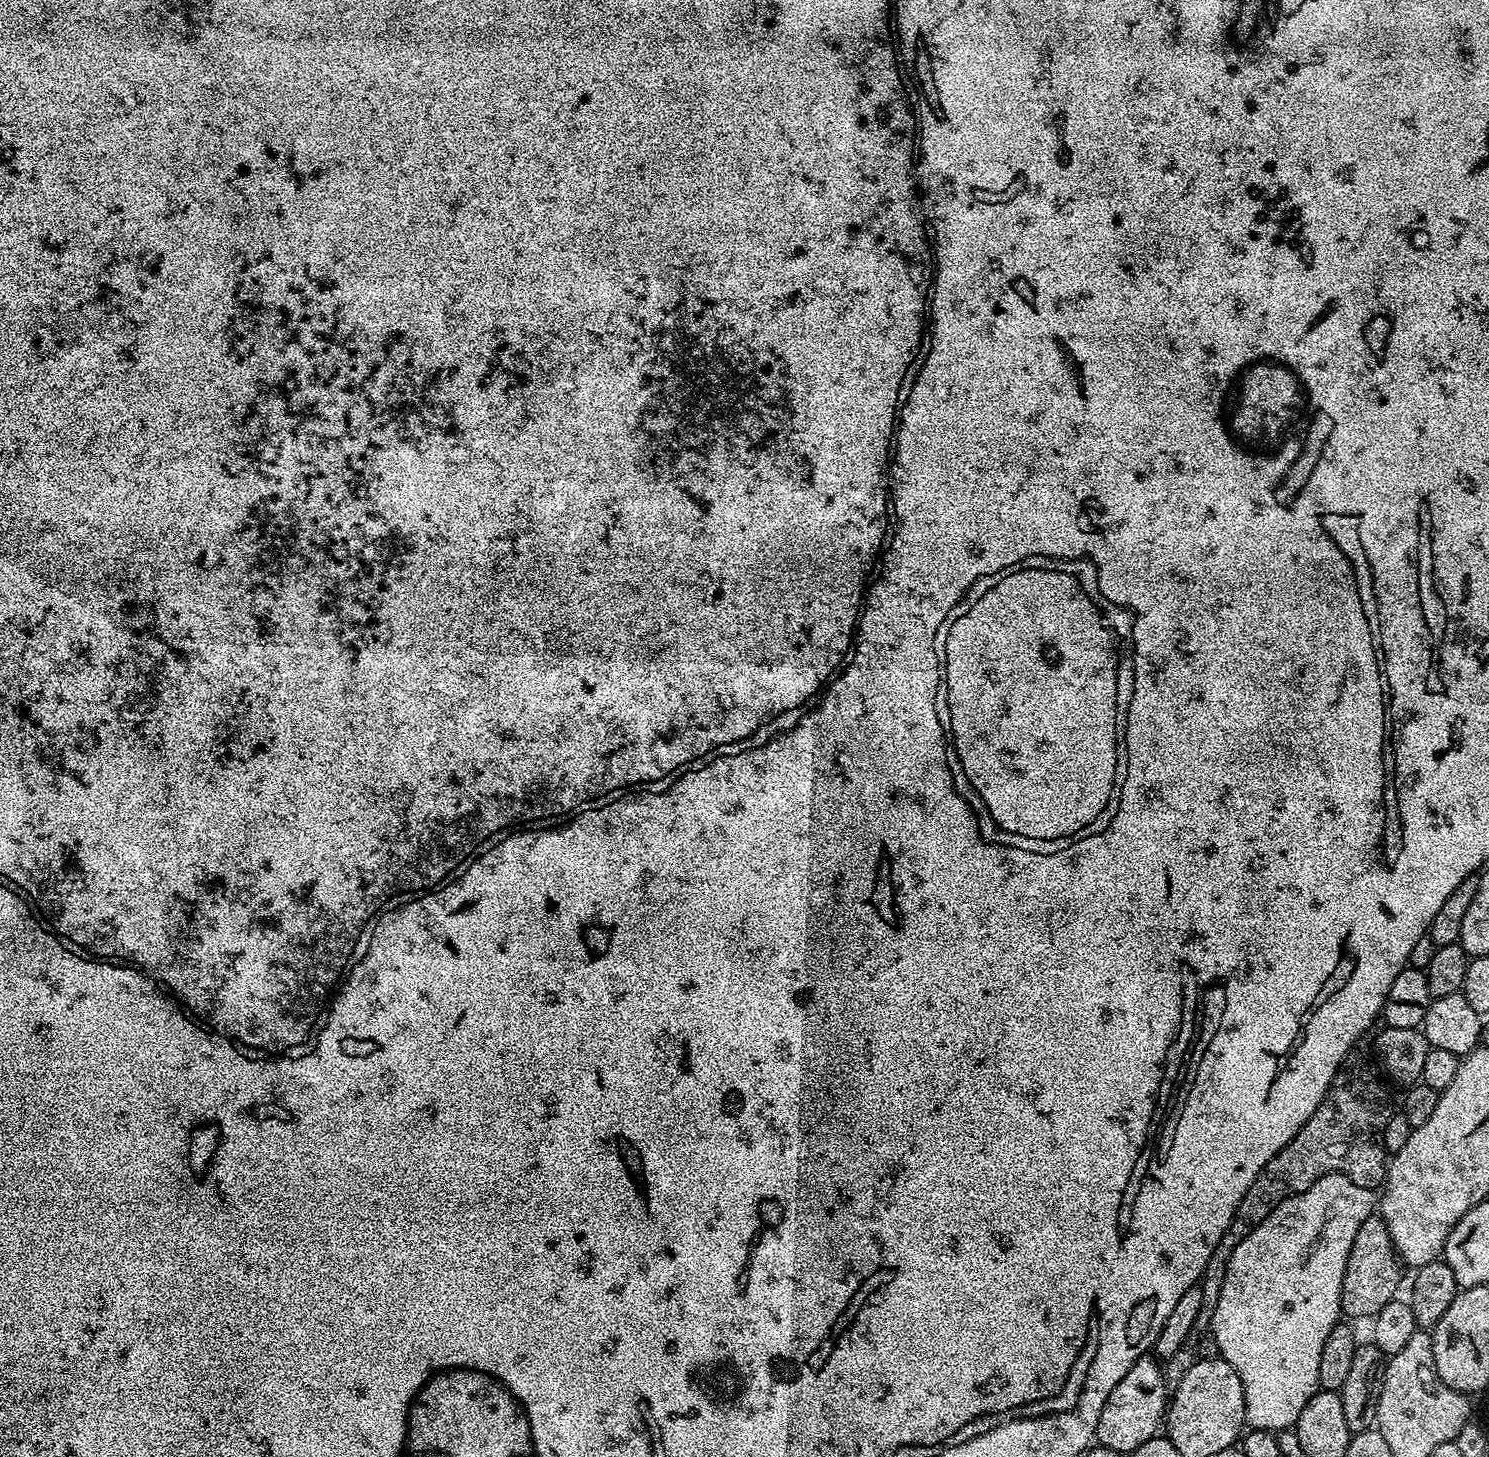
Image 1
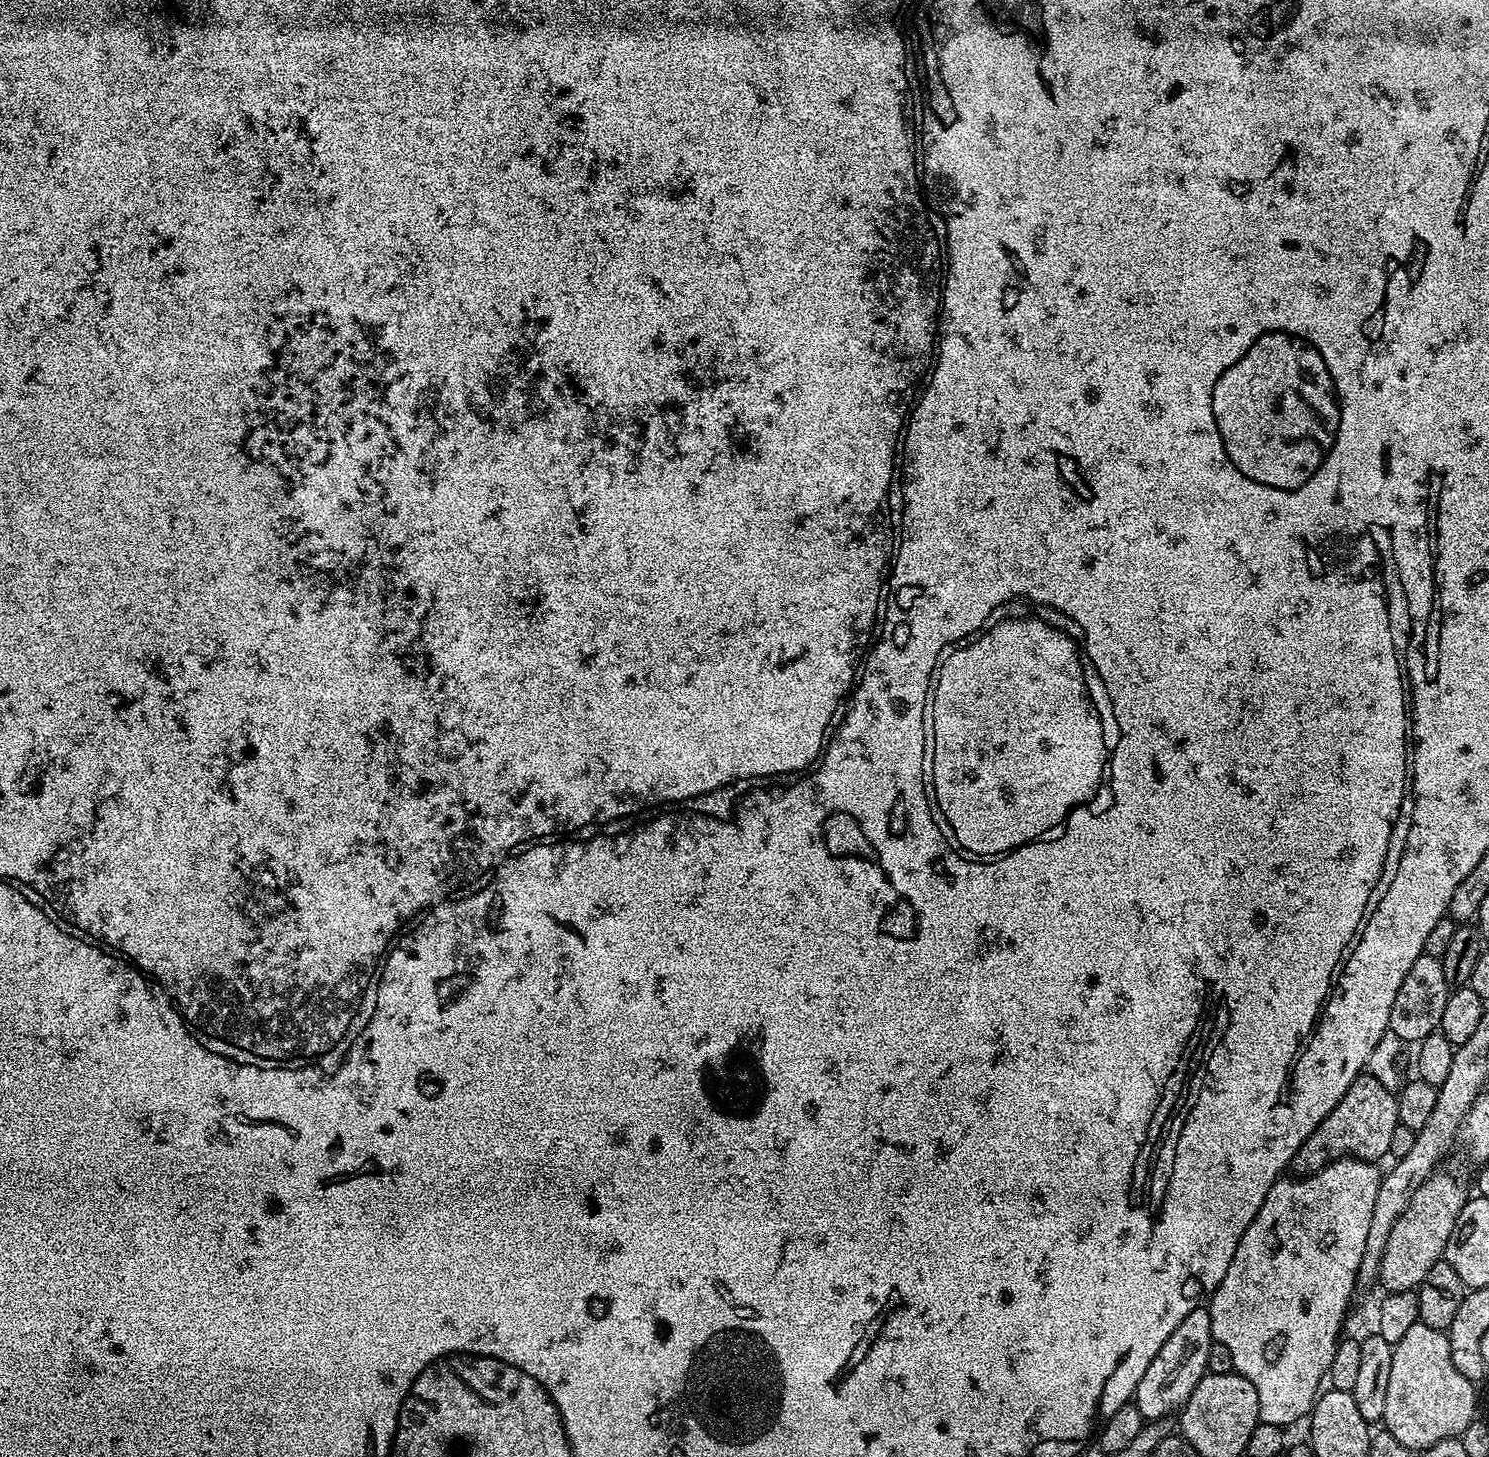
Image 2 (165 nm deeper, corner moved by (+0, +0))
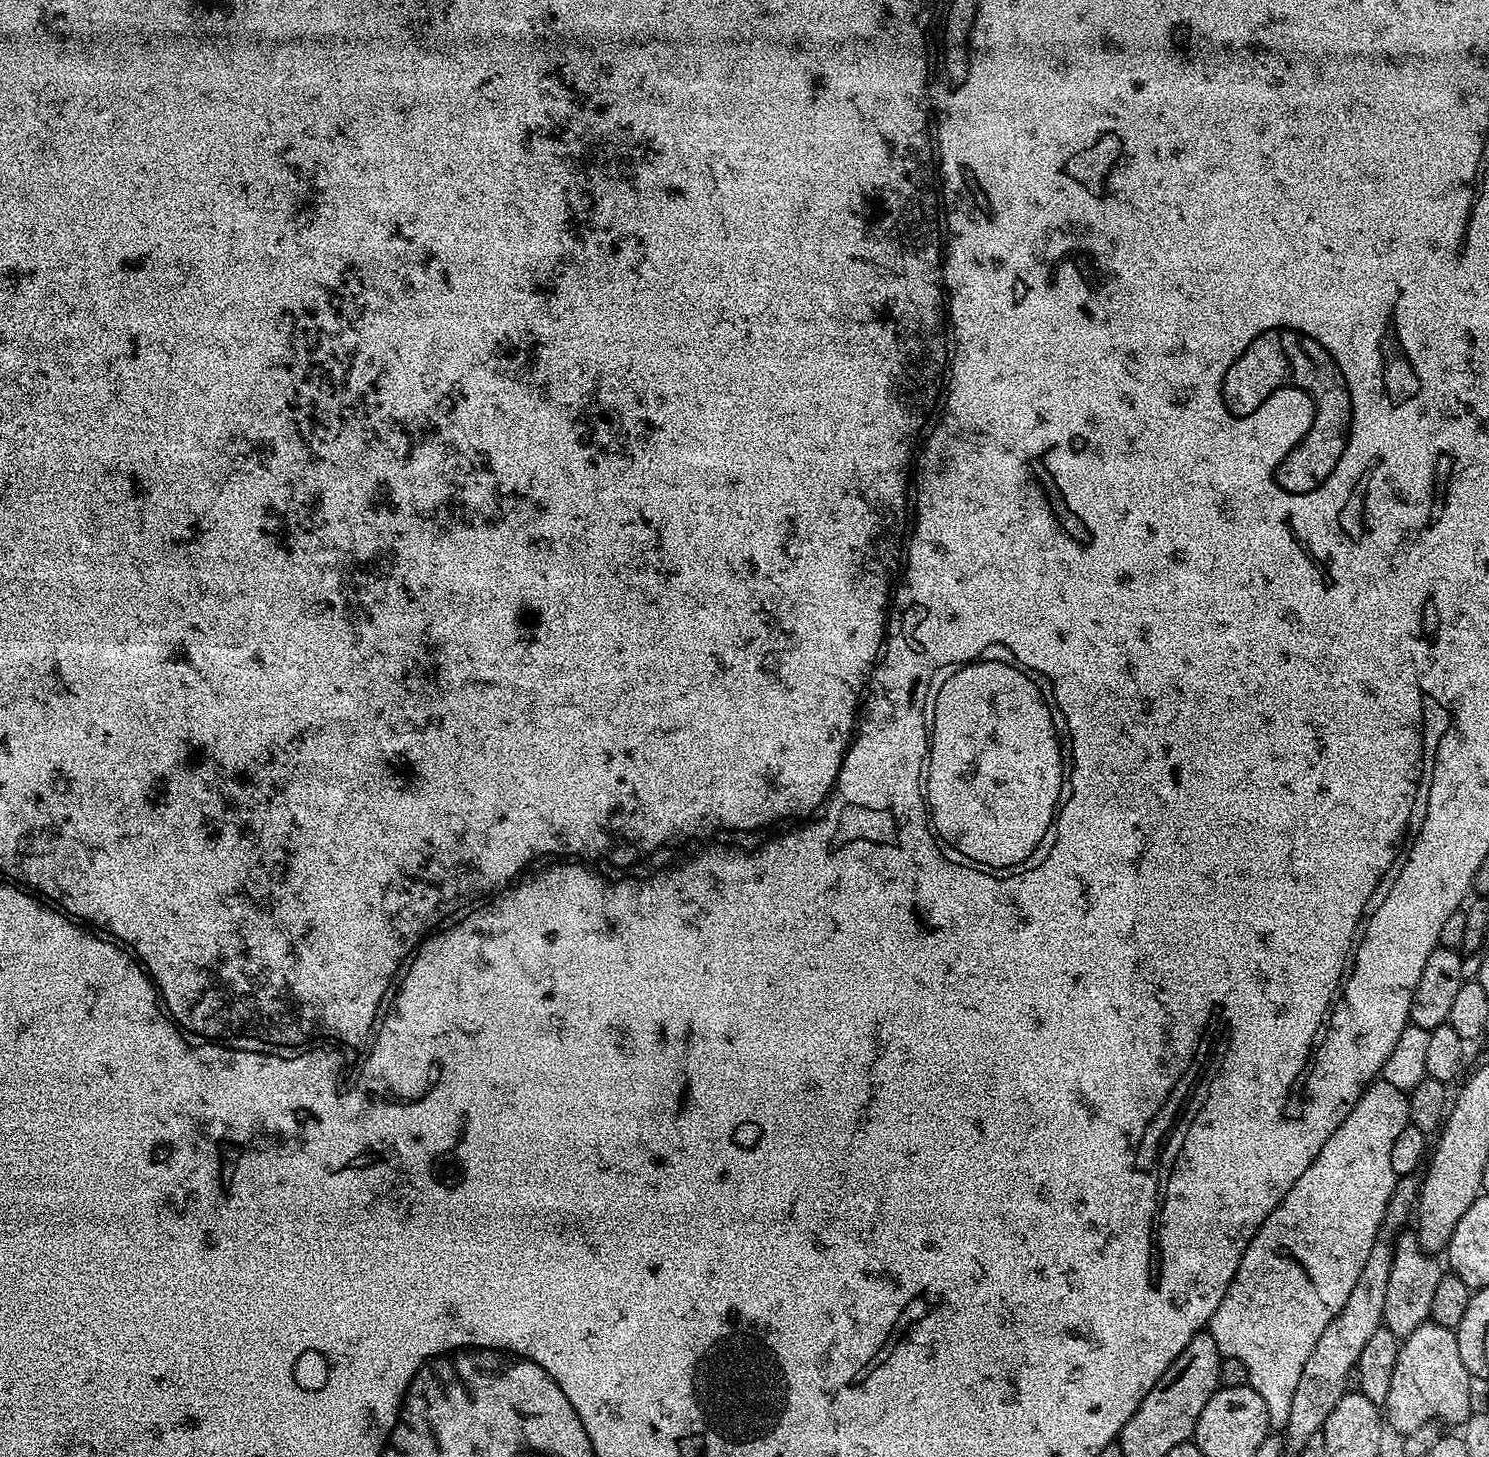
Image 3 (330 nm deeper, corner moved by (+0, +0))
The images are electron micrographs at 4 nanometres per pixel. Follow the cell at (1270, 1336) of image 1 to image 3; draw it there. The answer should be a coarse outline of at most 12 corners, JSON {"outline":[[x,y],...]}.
{"outline":[[1373,1080],[1262,1222],[1208,1321],[1273,1429],[1398,1179]]}

